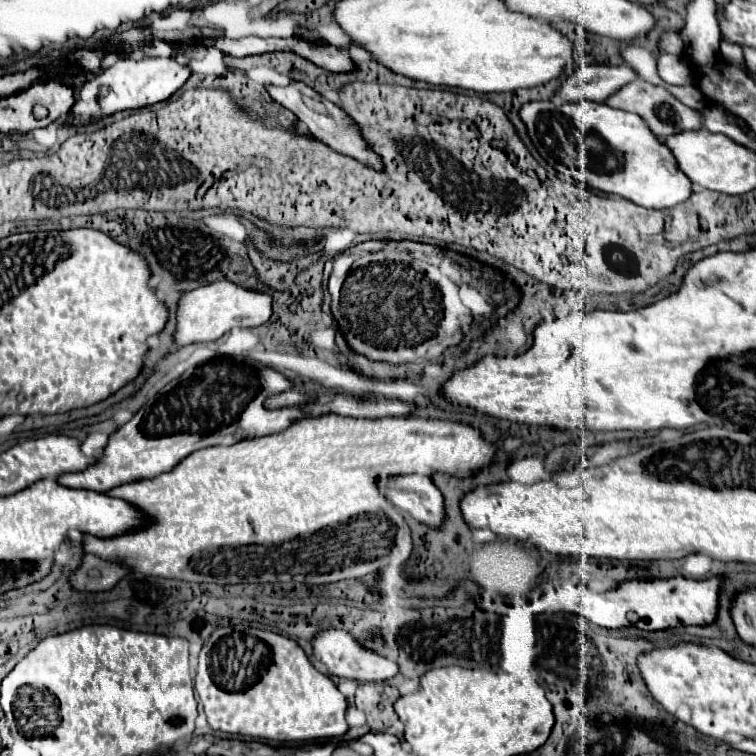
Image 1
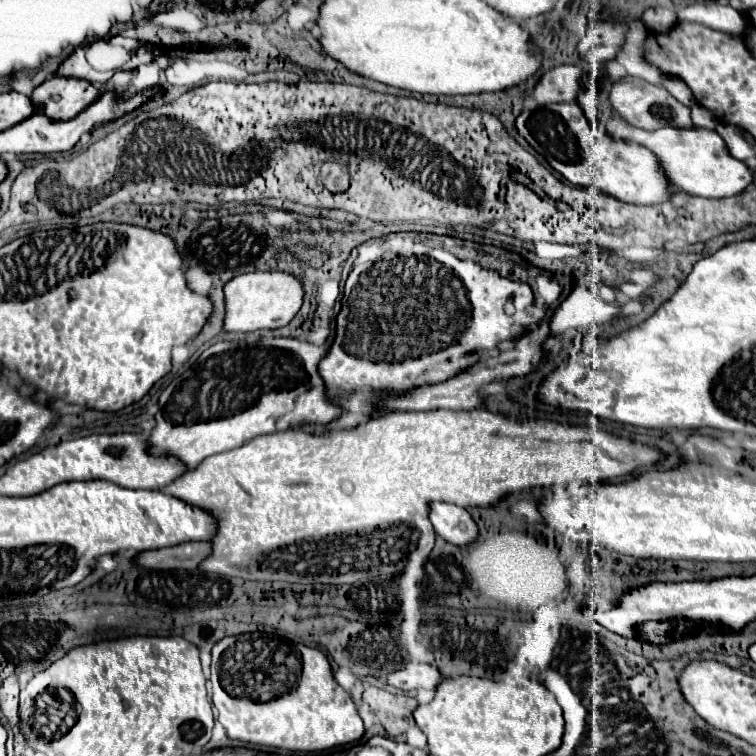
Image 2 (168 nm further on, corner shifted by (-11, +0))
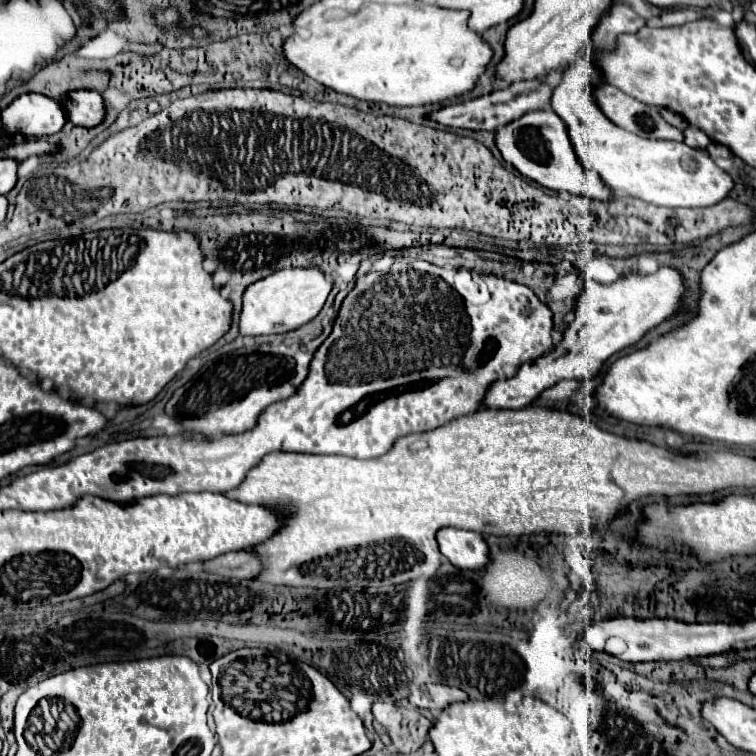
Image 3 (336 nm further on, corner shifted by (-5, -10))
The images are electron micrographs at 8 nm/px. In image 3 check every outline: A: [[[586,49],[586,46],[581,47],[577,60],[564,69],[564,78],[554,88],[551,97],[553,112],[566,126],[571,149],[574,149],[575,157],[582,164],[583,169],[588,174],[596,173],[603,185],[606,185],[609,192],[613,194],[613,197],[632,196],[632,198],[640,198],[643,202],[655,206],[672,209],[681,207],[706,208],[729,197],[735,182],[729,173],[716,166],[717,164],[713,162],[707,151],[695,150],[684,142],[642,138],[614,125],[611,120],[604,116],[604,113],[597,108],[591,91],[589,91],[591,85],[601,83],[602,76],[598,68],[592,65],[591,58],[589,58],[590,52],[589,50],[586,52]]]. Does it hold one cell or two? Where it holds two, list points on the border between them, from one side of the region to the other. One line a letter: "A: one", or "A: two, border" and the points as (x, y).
A: one

